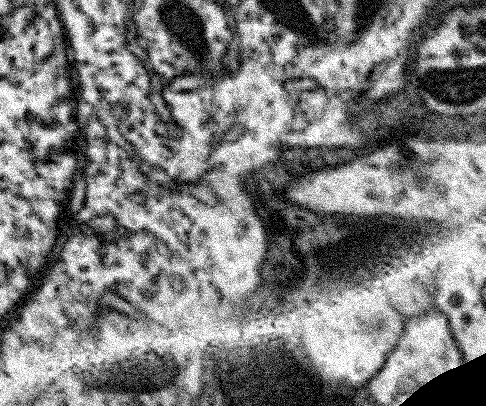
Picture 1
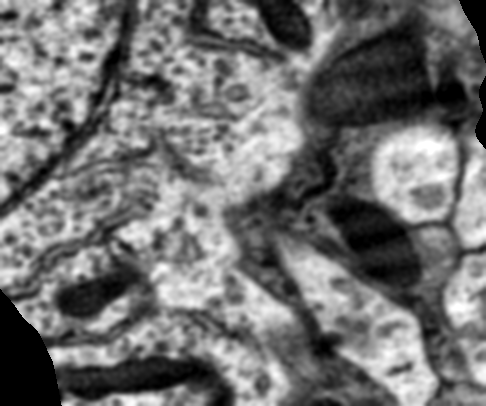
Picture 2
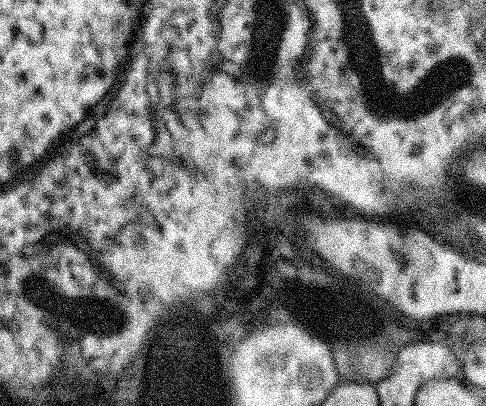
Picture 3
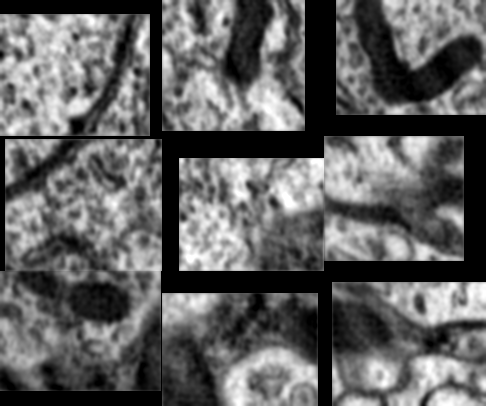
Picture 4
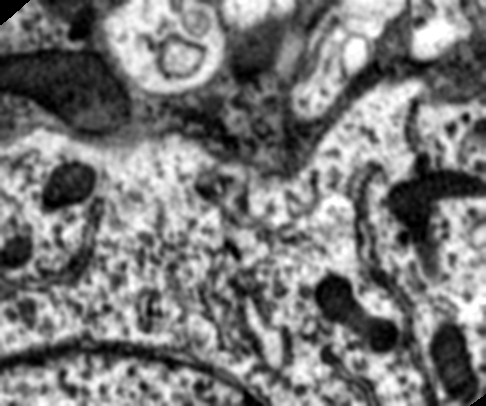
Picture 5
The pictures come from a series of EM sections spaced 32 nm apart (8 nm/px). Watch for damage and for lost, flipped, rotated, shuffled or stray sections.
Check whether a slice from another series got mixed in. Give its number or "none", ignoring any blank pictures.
none

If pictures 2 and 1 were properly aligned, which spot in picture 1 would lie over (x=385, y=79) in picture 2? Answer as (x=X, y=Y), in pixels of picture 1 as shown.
(x=266, y=391)

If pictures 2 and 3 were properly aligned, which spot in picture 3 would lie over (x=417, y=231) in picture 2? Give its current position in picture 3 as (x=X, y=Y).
(x=337, y=351)

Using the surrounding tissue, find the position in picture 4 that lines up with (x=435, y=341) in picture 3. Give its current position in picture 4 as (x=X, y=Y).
(x=442, y=351)

